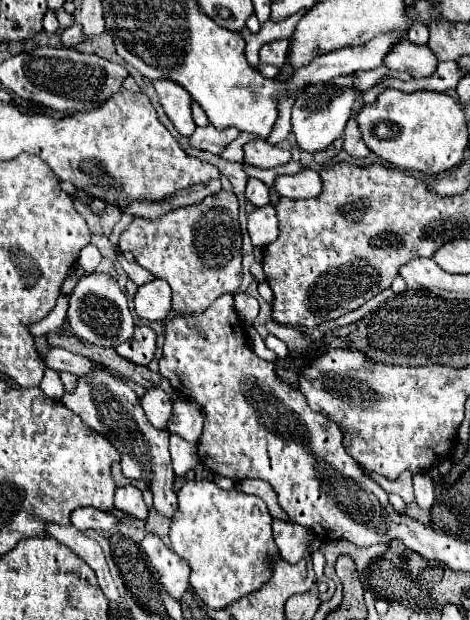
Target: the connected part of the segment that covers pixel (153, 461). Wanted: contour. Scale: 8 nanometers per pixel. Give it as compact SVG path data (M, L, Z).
M94 366L94 370L88 376L80 376L76 380L76 388L72 392L64 392L60 402L76 412L88 426L92 426L96 432L100 432L104 438L108 438L114 448L122 454L122 472L128 478L140 478L150 482L150 490L154 494L154 506L160 514L172 518L178 506L178 498L172 490L174 484L174 472L170 464L170 452L168 452L168 438L170 432L166 428L154 428L136 396L136 392L114 372Z

